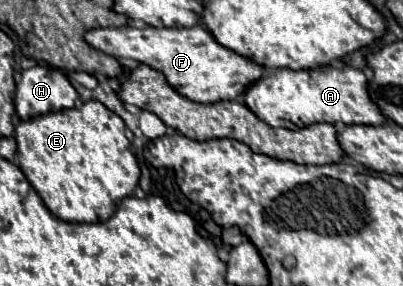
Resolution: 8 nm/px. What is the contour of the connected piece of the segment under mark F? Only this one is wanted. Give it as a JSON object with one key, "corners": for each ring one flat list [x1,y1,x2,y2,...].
{"corners":[[198,23,194,27,96,27,86,31,86,43,110,57,128,57,160,71,168,85,174,87,182,97,198,103,234,101,242,97,242,91,262,75,262,67,250,59,218,45,214,37]]}

